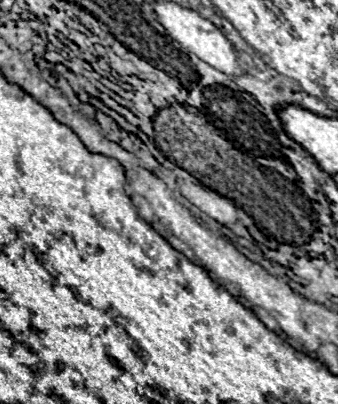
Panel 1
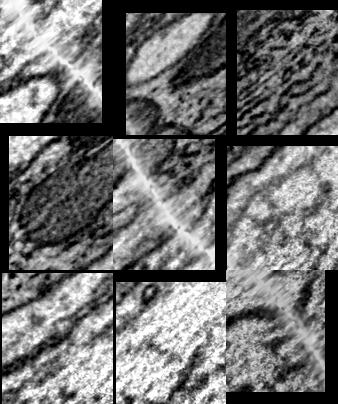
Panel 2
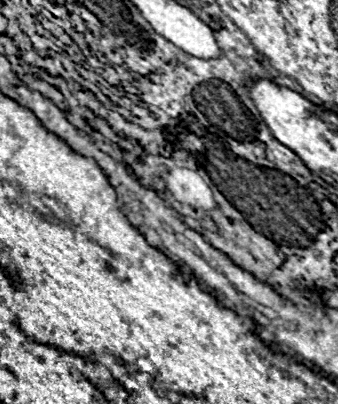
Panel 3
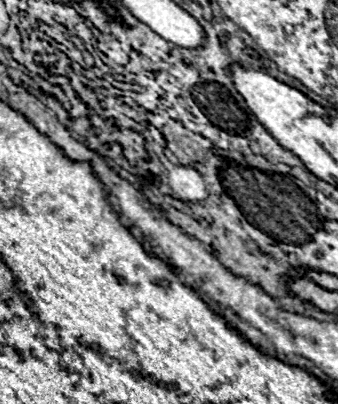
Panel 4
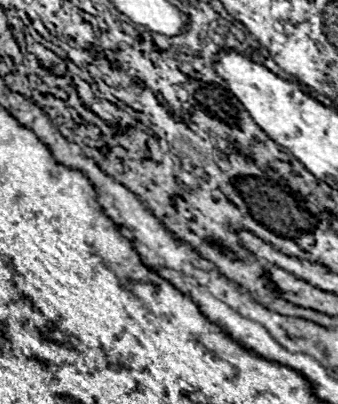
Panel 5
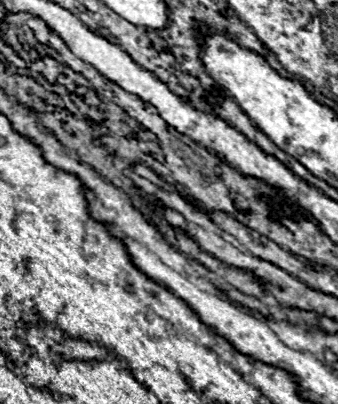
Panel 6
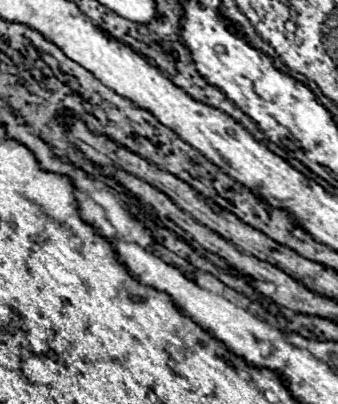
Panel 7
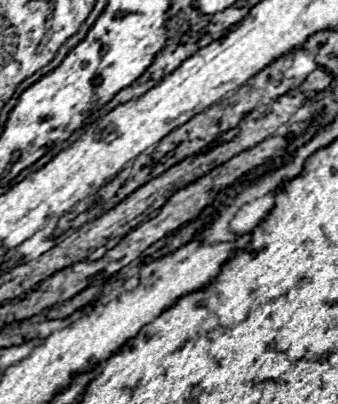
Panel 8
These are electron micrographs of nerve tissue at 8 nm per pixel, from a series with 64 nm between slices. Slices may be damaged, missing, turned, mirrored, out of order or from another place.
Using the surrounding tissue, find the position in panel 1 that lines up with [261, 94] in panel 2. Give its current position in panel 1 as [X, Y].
[91, 80]

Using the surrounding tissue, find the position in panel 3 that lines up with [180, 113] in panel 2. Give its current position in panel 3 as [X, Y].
[173, 96]

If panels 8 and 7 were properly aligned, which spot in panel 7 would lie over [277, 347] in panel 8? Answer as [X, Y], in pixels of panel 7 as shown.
[60, 347]

